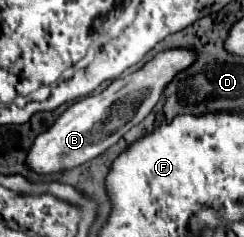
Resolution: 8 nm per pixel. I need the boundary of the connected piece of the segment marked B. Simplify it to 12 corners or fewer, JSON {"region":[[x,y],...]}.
{"region":[[157,53],[71,105],[27,155],[39,175],[105,153],[195,61]]}

